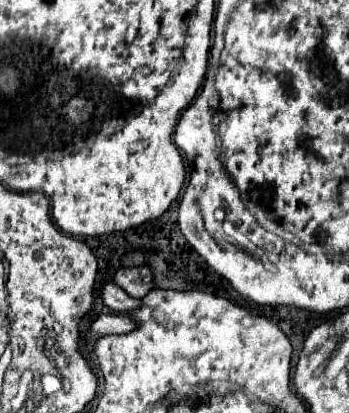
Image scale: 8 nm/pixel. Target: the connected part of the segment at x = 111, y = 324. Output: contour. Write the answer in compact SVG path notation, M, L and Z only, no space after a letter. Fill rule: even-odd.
M103 314L93 322L91 330L97 336L107 336L107 334L127 334L137 326L139 324L135 324L135 320L129 314Z

